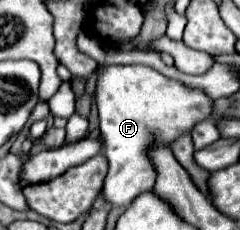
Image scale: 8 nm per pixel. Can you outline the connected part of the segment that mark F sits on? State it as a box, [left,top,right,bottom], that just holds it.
[95,66,213,206]

